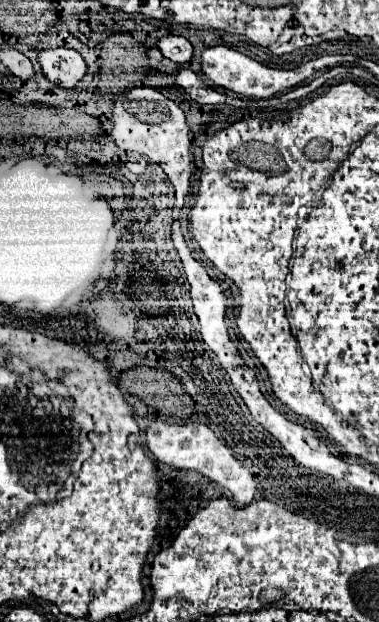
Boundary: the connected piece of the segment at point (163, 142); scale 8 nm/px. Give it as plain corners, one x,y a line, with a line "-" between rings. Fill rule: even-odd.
136,87
128,93
122,93
114,101
112,109
112,139
124,151
142,153
154,163
158,163
168,179
176,189
176,205
174,217
180,215
184,205
184,197
190,191
190,177
192,177
192,163
190,163
190,129
186,123
186,115
180,105
160,91
152,87

